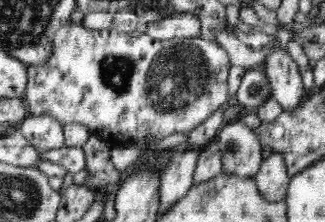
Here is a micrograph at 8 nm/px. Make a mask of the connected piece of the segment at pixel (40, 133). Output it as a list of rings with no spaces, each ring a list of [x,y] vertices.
[[[28,117],[17,127],[39,151],[66,147],[63,127],[51,117]]]

